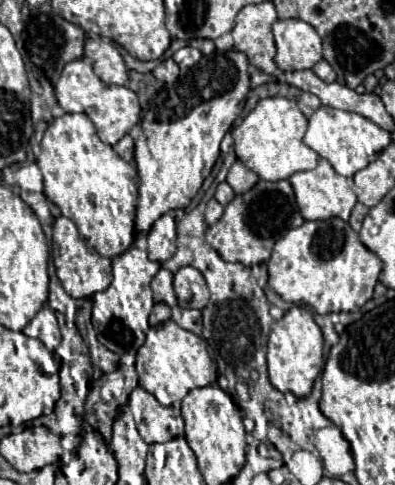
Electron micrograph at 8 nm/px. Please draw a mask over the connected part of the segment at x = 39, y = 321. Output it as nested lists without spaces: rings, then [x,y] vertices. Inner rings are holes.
[[[47,305],[41,307],[41,311],[25,325],[23,333],[27,337],[39,339],[49,351],[53,351],[61,343],[61,333],[59,333],[57,317],[55,317],[55,313]]]

